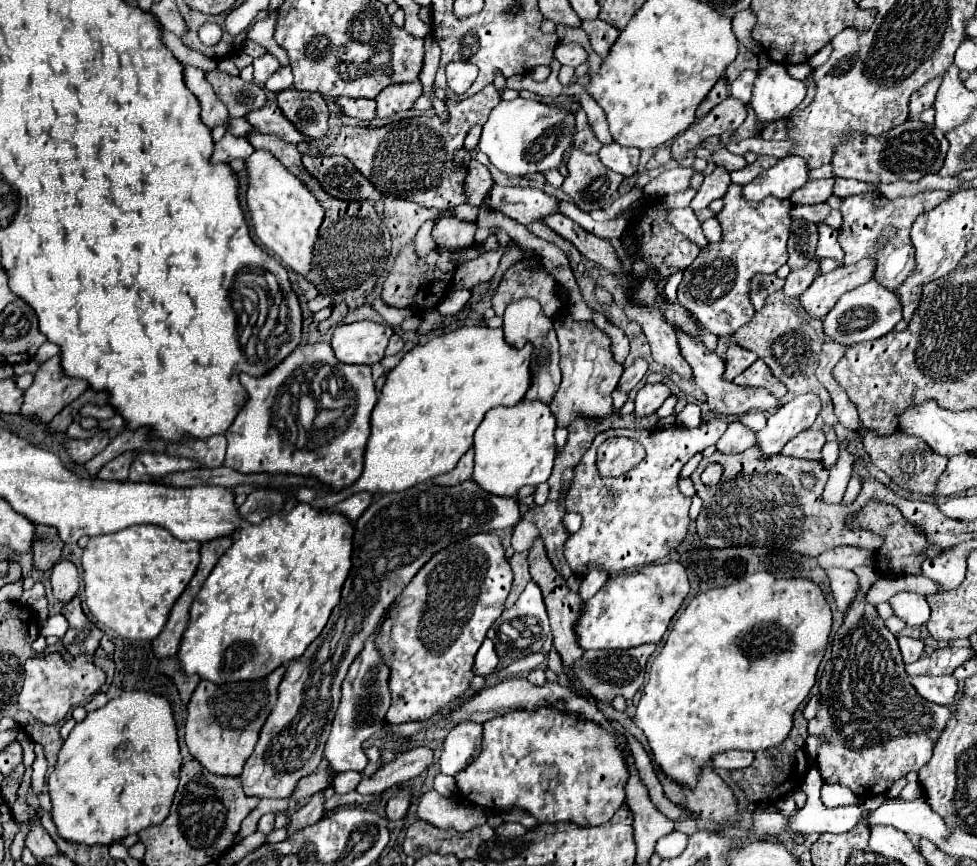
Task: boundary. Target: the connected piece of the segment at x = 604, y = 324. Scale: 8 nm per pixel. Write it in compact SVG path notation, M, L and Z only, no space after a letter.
M592 310L592 318L593 323L610 337L614 360L623 365L630 351L629 339L620 328L607 322L601 312Z

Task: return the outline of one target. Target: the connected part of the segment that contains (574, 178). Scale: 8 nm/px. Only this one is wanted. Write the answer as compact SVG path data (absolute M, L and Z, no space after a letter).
M572 150L568 172L570 176L564 180L562 190L582 212L608 208L612 194L624 180L624 176L602 166L596 154L584 154L580 150Z

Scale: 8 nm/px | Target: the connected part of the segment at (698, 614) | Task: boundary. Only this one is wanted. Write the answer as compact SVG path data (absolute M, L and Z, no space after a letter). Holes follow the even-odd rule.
M756 572L732 586L698 594L678 616L672 632L668 634L666 646L654 658L650 682L644 686L642 698L636 706L634 724L646 734L654 764L672 782L694 788L700 770L710 766L710 758L714 754L726 750L766 750L782 744L792 728L792 714L816 682L816 672L828 644L830 628L830 606L820 588L806 578L778 580L768 572ZM762 626L778 626L778 630L786 630L786 634L794 636L794 642L790 640L786 650L774 650L774 646L782 646L782 642L766 642L772 638L766 638L766 628ZM728 636L746 638L742 638L740 646L728 644ZM790 694L794 694L794 702L780 702Z

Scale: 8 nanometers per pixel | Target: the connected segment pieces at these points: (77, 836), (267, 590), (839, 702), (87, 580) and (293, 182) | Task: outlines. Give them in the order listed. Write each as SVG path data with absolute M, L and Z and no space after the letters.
M142 690L124 692L104 708L88 712L88 716L78 722L66 738L58 754L56 770L48 776L48 794L52 802L50 816L56 824L58 836L74 844L110 846L128 834L138 834L140 830L162 822L170 814L170 806L178 790L180 766L182 756L176 724L166 698Z
M294 498L286 500L280 514L274 514L272 518L266 518L260 524L244 526L238 532L234 544L222 554L222 558L214 566L212 574L204 582L198 596L194 598L194 604L192 604L192 610L190 610L190 622L188 622L188 628L184 630L180 650L178 650L178 660L180 660L182 672L186 676L198 674L200 680L210 680L216 686L222 686L226 682L244 682L244 680L266 678L266 674L274 672L278 666L282 666L282 664L286 664L294 658L300 658L306 652L306 648L310 646L310 642L314 638L318 638L318 634L322 632L322 628L326 626L326 622L330 618L330 612L340 602L340 590L342 590L342 584L344 584L344 580L348 576L348 570L352 566L350 554L352 554L352 526L350 526L350 522L342 514L326 514L322 510L316 510L316 508L308 506L308 504L296 504Z
M856 598L856 600L850 604L850 610L846 612L842 626L836 630L836 634L834 634L834 638L832 638L830 650L832 650L832 658L826 662L824 672L822 672L822 676L820 676L820 710L818 710L816 718L808 722L808 734L824 736L824 744L818 746L818 756L816 756L818 770L820 770L820 774L822 774L822 778L824 778L826 782L840 784L840 786L848 786L856 796L878 796L878 794L884 794L884 792L892 786L894 780L904 778L904 776L906 776L908 772L912 772L912 770L918 772L926 762L930 762L934 744L936 744L938 736L942 734L946 722L950 720L952 710L946 708L946 706L938 706L938 704L932 704L932 702L924 700L924 698L914 690L914 686L910 684L910 678L908 678L908 674L906 674L906 670L904 670L904 662L902 662L902 656L900 656L898 642L896 642L894 634L886 628L886 624L884 624L884 620L880 618L878 610L876 610L870 602L866 602L866 600L858 600L858 598Z
M154 524L94 536L82 556L86 604L102 624L122 638L154 640L164 628L174 602L192 580L198 562L198 542L176 540L168 530Z
M254 150L246 160L248 168L248 210L252 216L254 232L260 242L274 252L296 274L306 276L312 268L312 250L318 240L318 230L324 218L324 210L308 188L290 174L270 152Z

